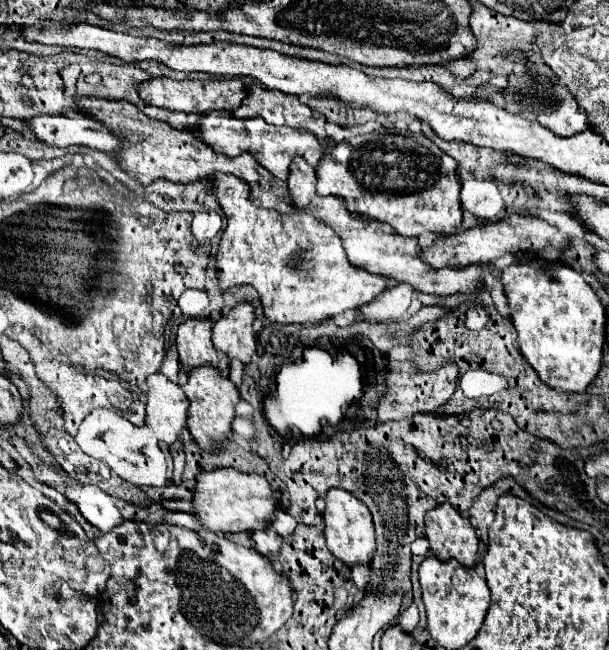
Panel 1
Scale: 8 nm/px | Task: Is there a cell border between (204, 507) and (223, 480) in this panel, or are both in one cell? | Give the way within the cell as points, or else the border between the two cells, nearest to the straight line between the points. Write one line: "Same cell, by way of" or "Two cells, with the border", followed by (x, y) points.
Same cell, by way of (221, 500)

